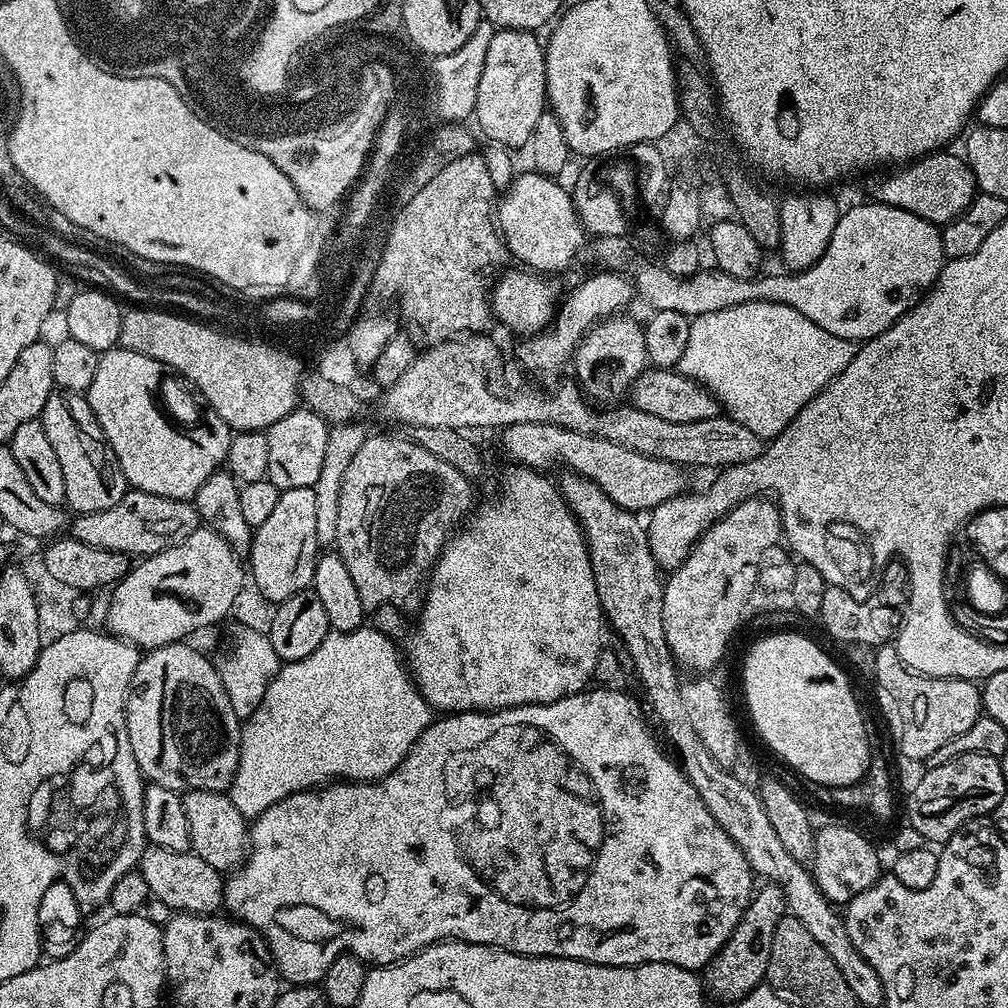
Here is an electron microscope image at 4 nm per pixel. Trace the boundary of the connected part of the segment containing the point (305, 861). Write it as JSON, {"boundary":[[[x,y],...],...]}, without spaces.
{"boundary":[[[616,686],[596,687],[549,704],[441,715],[433,719],[400,767],[390,775],[371,782],[328,783],[319,790],[282,798],[251,821],[250,851],[244,863],[224,882],[223,907],[227,915],[248,924],[265,940],[276,969],[292,986],[319,985],[332,963],[345,954],[358,957],[368,966],[398,964],[441,942],[485,944],[523,956],[557,956],[619,968],[650,962],[666,962],[693,970],[707,968],[738,926],[741,911],[752,899],[754,873],[740,847],[718,826],[706,802],[698,798],[698,790],[684,777],[684,769],[660,749],[639,702],[630,693],[612,688]]]}

